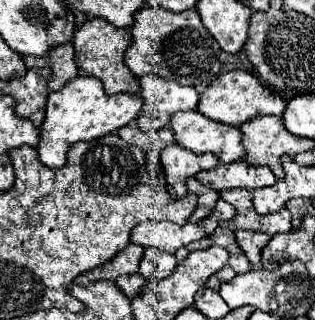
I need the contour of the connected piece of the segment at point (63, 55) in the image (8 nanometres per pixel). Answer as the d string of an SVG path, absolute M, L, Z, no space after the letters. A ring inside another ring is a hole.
M65 43L55 47L47 57L23 57L29 69L33 67L51 67L53 75L47 83L49 91L61 91L73 77L79 77L79 67L73 59L73 43Z

